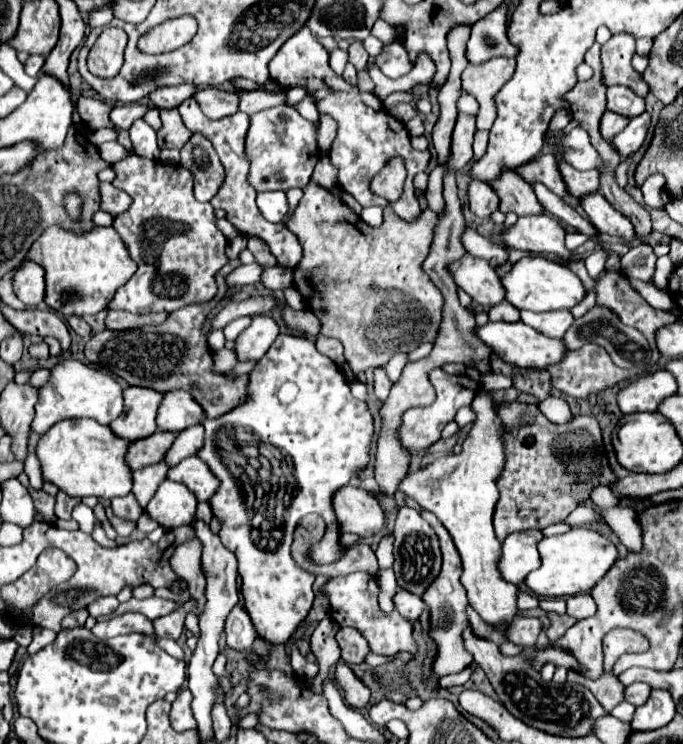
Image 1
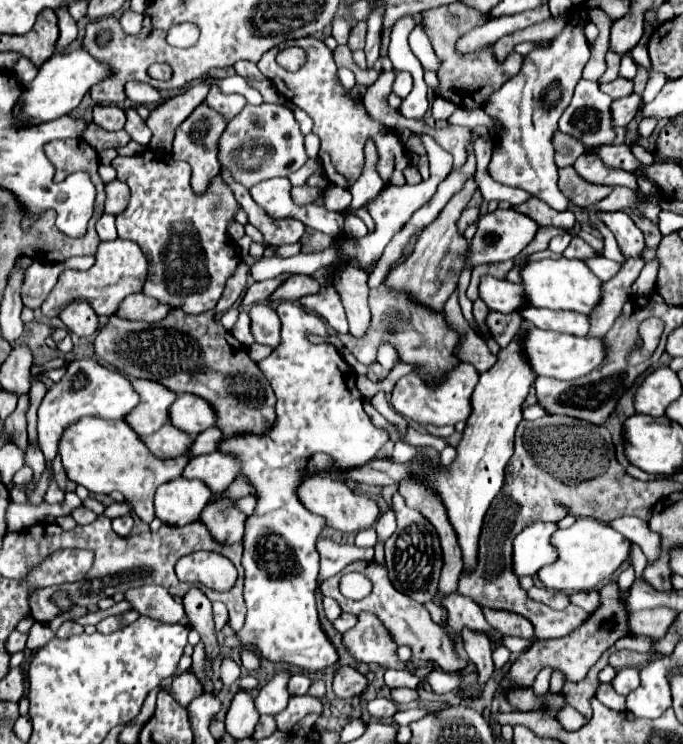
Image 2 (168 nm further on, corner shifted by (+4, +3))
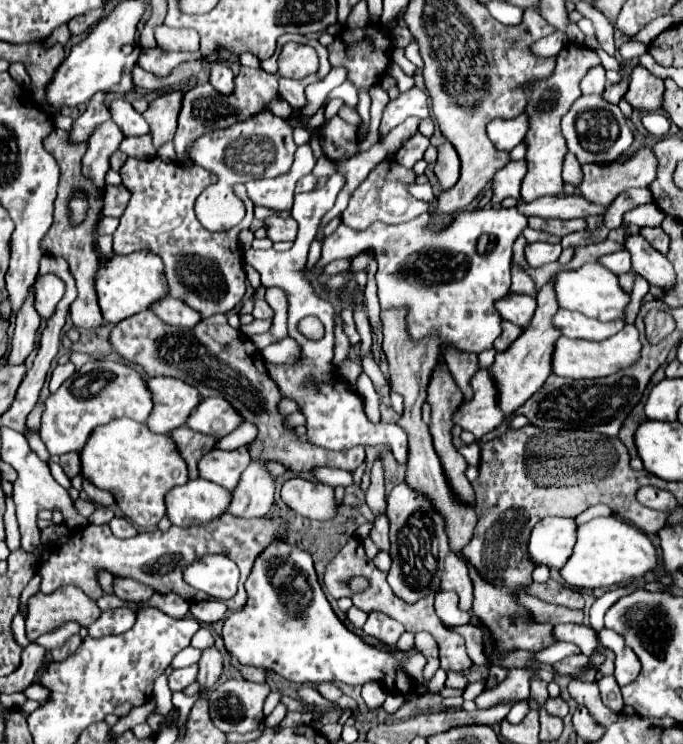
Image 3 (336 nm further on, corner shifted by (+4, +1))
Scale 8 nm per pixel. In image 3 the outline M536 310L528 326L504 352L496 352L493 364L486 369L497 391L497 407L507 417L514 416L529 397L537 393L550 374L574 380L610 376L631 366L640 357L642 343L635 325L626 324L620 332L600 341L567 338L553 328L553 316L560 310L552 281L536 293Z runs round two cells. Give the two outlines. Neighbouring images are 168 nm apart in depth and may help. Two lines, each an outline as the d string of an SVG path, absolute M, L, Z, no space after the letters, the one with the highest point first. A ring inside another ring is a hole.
M552 281L536 293L536 310L528 326L522 327L521 334L504 352L496 352L493 364L486 369L493 379L497 391L497 407L507 417L514 416L529 397L545 384L551 372L552 355L556 340L562 334L553 328L553 316L560 310Z
M626 324L620 332L600 341L567 338L561 335L556 342L552 355L551 372L557 377L574 380L593 379L610 376L614 372L631 366L640 357L642 343L635 325Z

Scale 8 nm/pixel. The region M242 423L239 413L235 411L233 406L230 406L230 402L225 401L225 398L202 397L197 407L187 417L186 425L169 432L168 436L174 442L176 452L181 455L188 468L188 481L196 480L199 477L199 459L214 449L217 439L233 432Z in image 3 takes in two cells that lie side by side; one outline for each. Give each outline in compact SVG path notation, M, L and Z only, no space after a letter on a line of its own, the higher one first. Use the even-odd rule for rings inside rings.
M202 397L186 420L186 425L191 430L218 439L233 432L242 423L239 413L230 406L230 402L221 397Z
M187 425L169 432L168 436L174 442L176 452L181 455L188 468L188 481L196 480L199 477L199 459L214 449L218 438L200 434L196 430L191 430Z

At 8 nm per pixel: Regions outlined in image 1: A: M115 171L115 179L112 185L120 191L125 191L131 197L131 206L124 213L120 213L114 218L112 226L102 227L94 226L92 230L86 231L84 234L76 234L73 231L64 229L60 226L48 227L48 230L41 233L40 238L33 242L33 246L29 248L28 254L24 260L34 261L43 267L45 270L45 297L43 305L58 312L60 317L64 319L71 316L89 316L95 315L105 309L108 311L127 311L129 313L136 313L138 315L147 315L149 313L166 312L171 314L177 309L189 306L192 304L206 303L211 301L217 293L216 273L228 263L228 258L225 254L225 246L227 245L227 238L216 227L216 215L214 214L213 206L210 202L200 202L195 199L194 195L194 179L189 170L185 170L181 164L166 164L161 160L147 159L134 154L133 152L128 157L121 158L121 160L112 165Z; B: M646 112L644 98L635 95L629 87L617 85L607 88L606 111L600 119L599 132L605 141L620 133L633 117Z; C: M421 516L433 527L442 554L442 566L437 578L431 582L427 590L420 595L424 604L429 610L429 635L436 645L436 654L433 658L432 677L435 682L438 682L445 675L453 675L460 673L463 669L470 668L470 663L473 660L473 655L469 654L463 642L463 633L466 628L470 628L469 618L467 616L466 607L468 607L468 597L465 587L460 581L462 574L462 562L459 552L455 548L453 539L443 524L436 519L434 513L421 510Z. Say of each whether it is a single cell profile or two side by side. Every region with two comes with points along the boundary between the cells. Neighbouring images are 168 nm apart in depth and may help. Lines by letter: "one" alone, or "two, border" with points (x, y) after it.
A: two, border (112, 225), (112, 228), (120, 237), (129, 258), (137, 268), (109, 299), (106, 308)
B: two, border (606, 110), (612, 110), (616, 114), (622, 114), (630, 119)
C: one

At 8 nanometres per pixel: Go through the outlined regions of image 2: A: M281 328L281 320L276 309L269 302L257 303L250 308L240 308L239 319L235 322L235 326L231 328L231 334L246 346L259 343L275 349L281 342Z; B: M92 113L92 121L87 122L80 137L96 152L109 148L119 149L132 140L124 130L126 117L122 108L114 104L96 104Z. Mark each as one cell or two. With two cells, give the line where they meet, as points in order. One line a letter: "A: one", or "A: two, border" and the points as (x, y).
A: two, border (247, 308), (250, 330), (256, 342)
B: two, border (92, 121), (107, 131), (123, 130)

